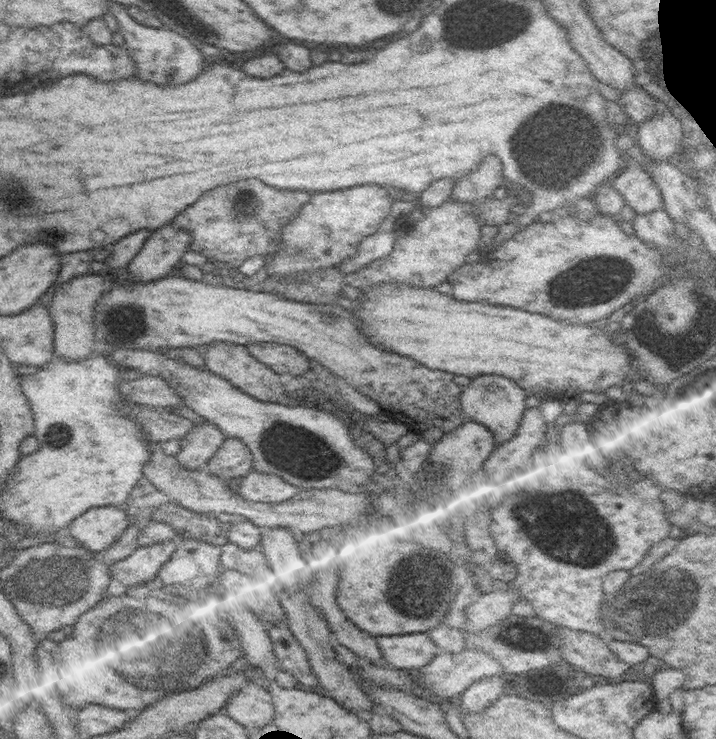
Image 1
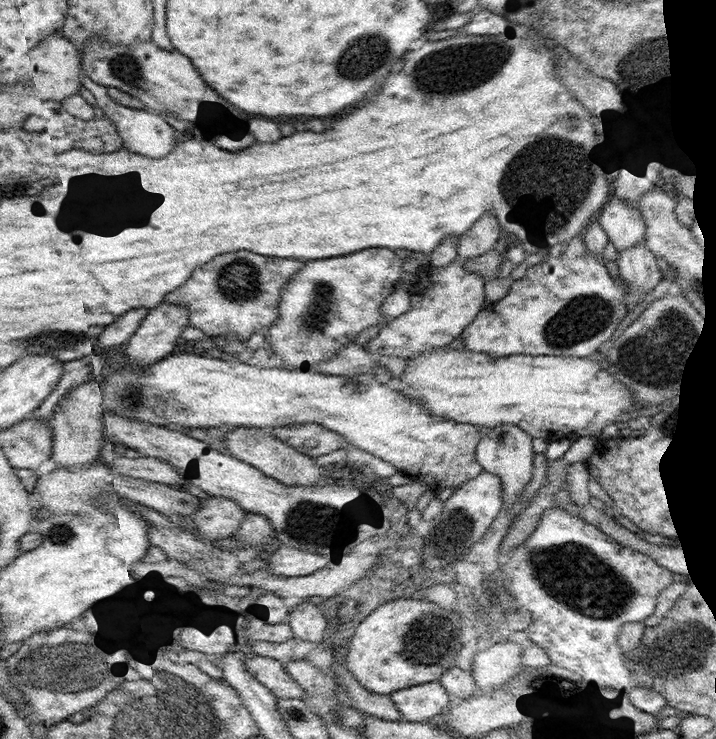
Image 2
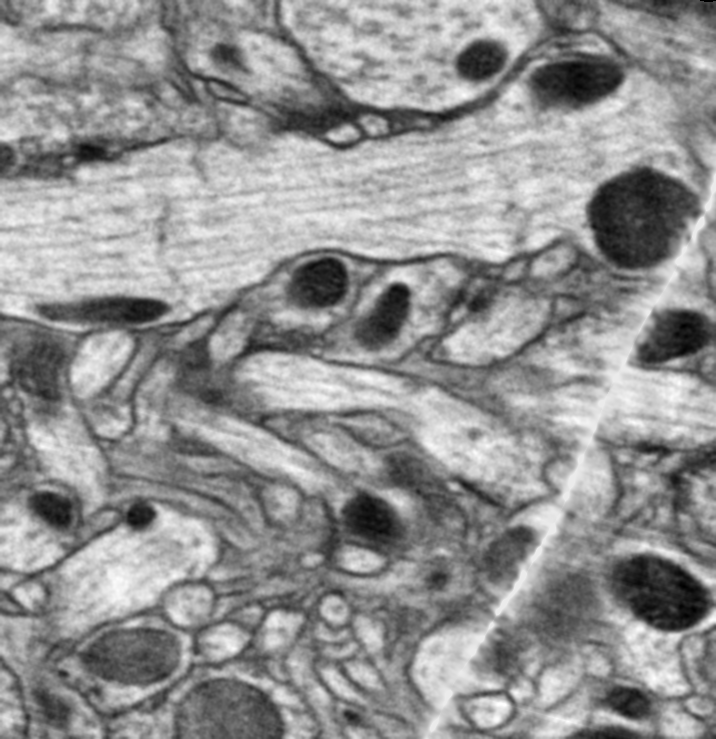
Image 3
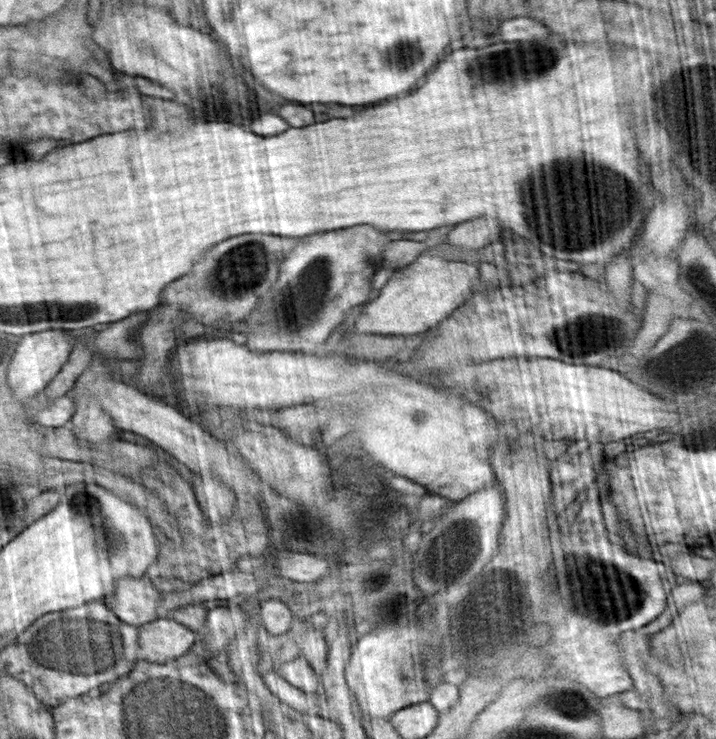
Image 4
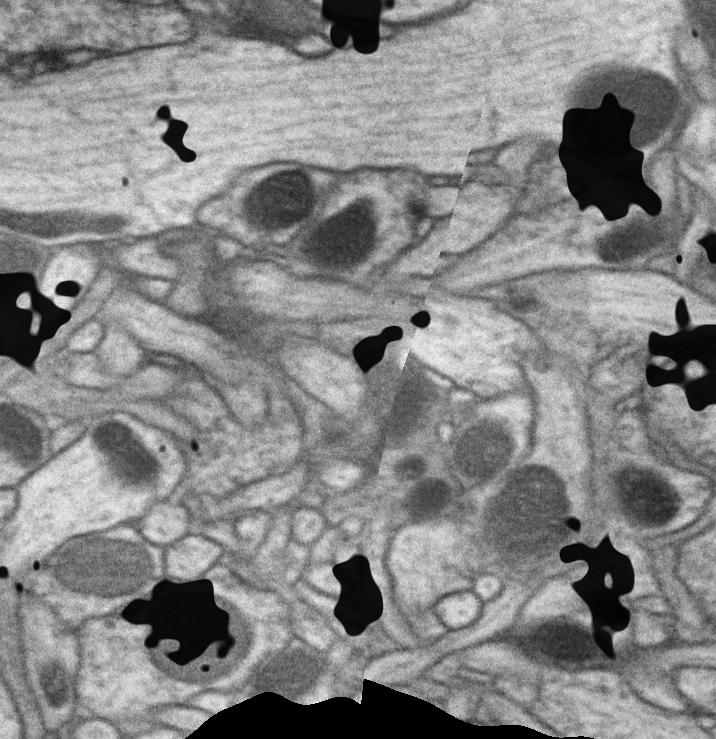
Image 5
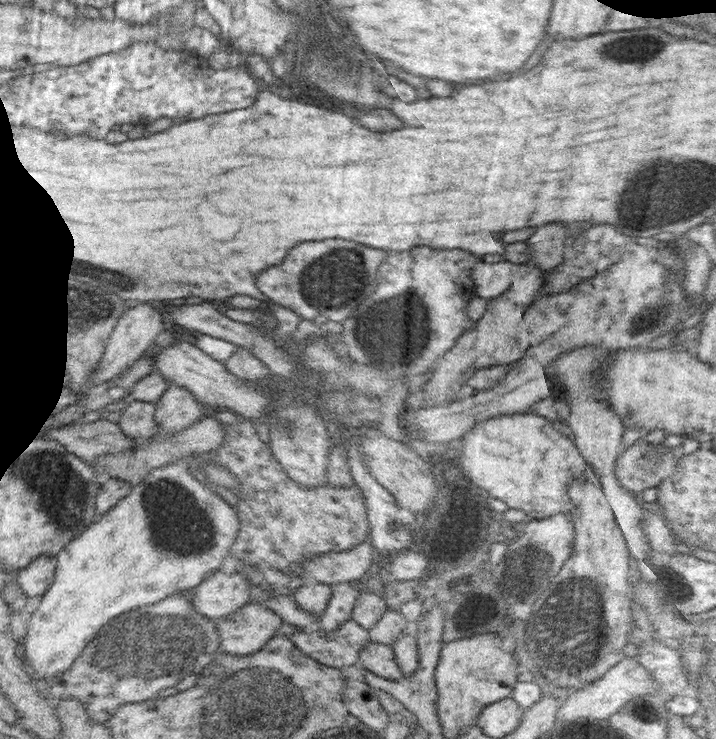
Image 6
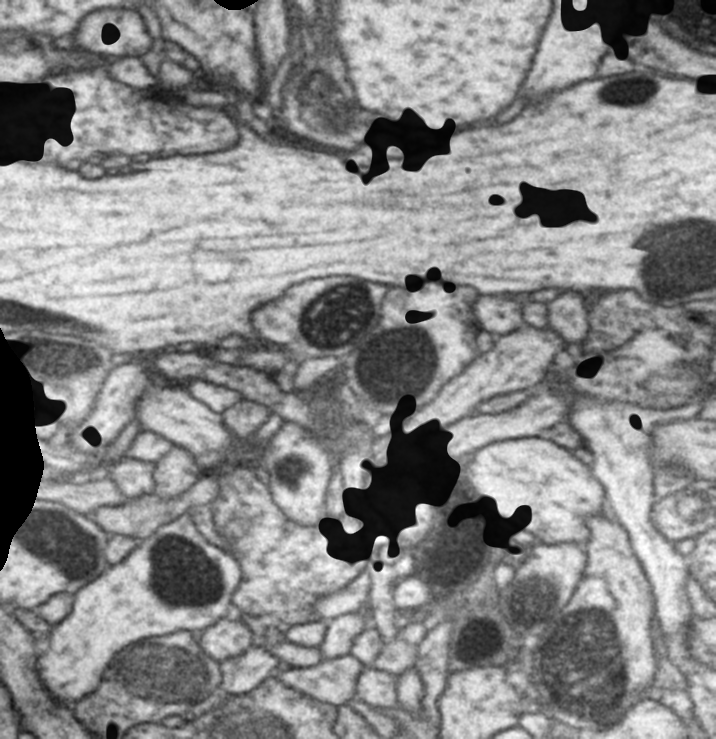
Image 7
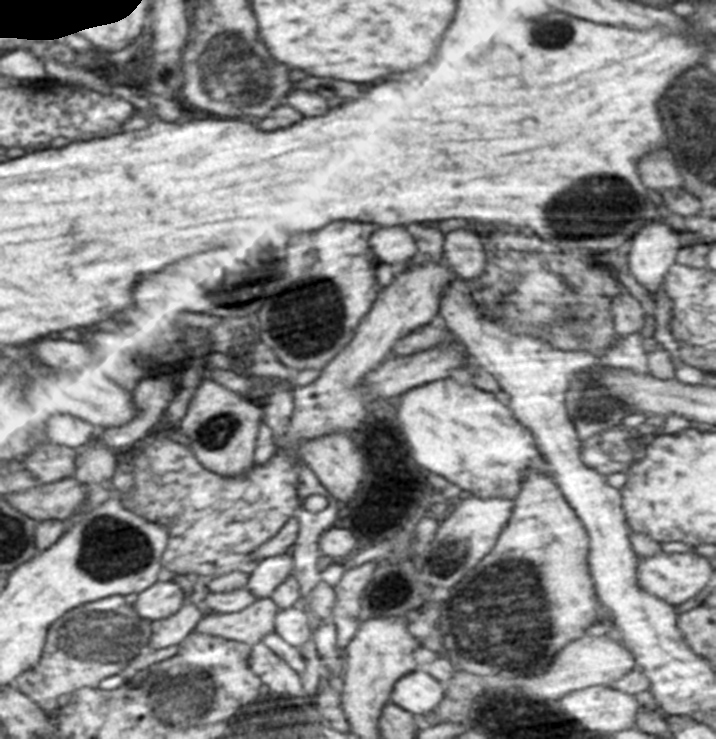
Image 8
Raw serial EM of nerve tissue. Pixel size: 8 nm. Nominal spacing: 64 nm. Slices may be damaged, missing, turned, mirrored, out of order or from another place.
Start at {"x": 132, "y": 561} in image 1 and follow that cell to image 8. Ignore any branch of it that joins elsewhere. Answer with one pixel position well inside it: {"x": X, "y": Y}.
{"x": 170, "y": 631}

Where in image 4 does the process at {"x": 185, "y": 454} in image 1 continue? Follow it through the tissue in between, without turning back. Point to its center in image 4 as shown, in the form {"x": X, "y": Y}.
{"x": 216, "y": 501}

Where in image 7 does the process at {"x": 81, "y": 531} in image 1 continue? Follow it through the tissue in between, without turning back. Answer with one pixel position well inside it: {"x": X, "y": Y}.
{"x": 225, "y": 640}

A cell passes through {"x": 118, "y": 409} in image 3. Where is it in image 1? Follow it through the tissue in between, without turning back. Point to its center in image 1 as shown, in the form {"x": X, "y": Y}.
{"x": 28, "y": 338}

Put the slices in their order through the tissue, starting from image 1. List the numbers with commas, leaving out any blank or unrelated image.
1, 2, 3, 4, 5, 6, 7, 8

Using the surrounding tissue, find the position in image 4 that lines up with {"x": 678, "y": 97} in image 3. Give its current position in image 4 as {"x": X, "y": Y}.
{"x": 619, "y": 77}

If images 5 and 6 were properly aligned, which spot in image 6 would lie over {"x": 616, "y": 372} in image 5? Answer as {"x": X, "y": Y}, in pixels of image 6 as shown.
{"x": 638, "y": 465}

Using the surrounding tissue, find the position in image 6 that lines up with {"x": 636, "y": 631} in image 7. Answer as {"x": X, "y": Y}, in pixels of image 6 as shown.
{"x": 618, "y": 595}

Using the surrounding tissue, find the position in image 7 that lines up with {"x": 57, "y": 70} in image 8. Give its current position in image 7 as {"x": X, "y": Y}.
{"x": 161, "y": 79}

